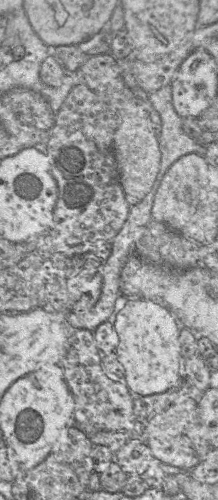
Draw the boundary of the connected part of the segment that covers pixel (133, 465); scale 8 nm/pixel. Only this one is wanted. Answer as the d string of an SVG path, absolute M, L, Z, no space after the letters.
M128 440L114 455L115 461L127 475L143 475L154 457L144 440Z

